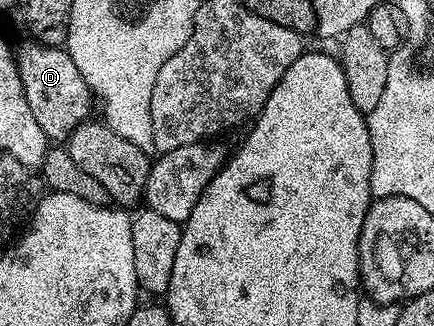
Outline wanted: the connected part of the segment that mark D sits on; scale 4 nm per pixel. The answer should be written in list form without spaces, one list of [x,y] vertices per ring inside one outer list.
[[[27,41],[23,48],[18,48],[17,62],[29,109],[33,117],[37,117],[37,125],[41,125],[48,140],[66,140],[78,123],[86,123],[92,118],[93,92],[66,49]]]

